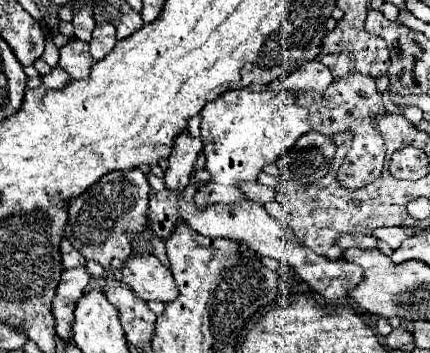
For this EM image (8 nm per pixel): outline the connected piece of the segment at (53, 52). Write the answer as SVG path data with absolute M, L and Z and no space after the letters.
M47 39L47 45L45 45L45 53L43 53L43 57L41 57L47 65L51 65L51 67L55 67L57 65L57 61L59 61L59 49L53 45L53 41L51 39Z

